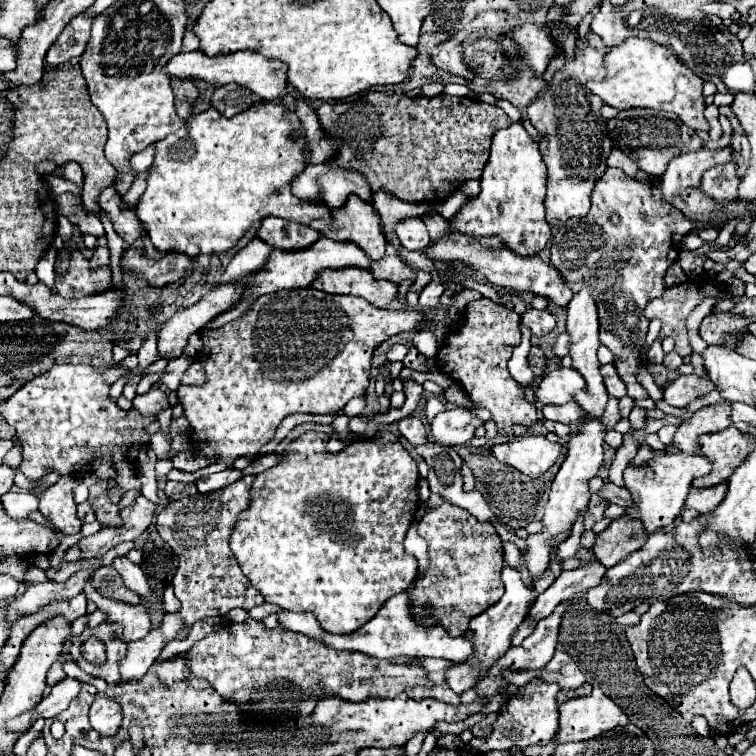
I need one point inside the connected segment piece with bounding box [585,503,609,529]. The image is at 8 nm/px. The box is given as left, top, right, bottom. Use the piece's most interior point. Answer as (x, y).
(595, 514)

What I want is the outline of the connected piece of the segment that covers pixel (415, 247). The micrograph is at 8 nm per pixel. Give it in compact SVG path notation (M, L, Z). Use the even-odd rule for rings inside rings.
M403 219L401 223L397 223L395 233L397 233L399 243L405 249L411 249L411 251L421 251L431 241L429 233L427 233L427 227L421 219Z

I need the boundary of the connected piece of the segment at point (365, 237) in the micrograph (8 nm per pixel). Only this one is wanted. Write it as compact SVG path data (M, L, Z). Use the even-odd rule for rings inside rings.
M351 195L345 207L331 211L331 217L333 223L319 219L311 225L329 239L357 243L357 247L361 247L373 261L385 255L387 239L381 231L379 215L369 203L361 201L357 195Z

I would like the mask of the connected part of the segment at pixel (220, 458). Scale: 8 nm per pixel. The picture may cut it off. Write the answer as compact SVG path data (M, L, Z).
M311 287L261 295L255 299L253 311L249 311L245 319L199 333L203 341L199 361L207 371L206 381L201 387L179 387L177 391L185 417L191 423L193 447L199 449L209 463L225 463L231 467L237 457L255 459L259 449L273 439L277 425L287 415L337 415L353 397L365 397L373 351L389 337L413 331L423 317L425 313L415 309L387 311L369 307L361 297L329 295L321 291L313 295Z

